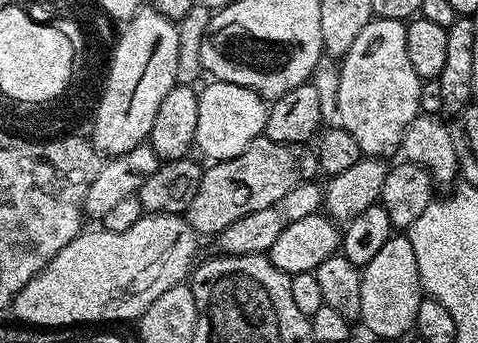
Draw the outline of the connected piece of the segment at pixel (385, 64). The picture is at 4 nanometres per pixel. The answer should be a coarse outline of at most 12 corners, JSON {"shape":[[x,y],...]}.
{"shape":[[374,17],[340,58],[337,124],[390,159],[420,115],[405,24]]}

